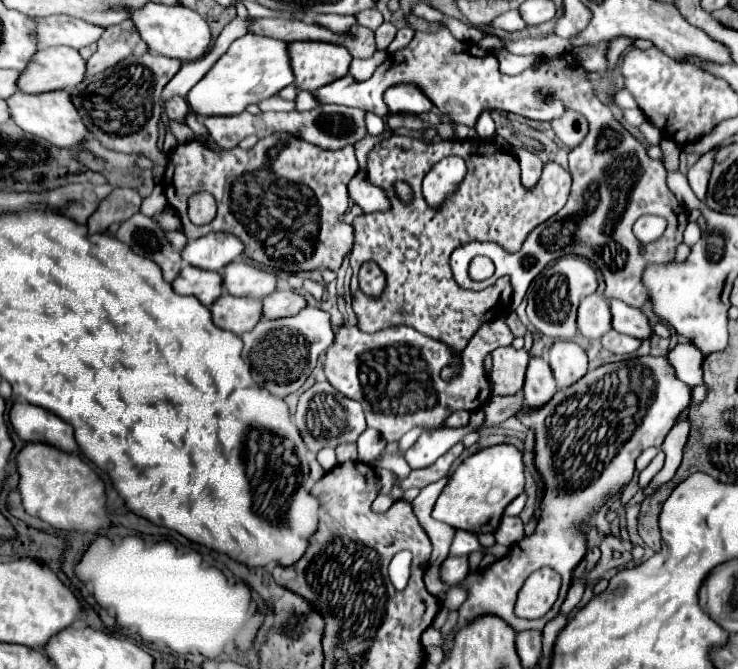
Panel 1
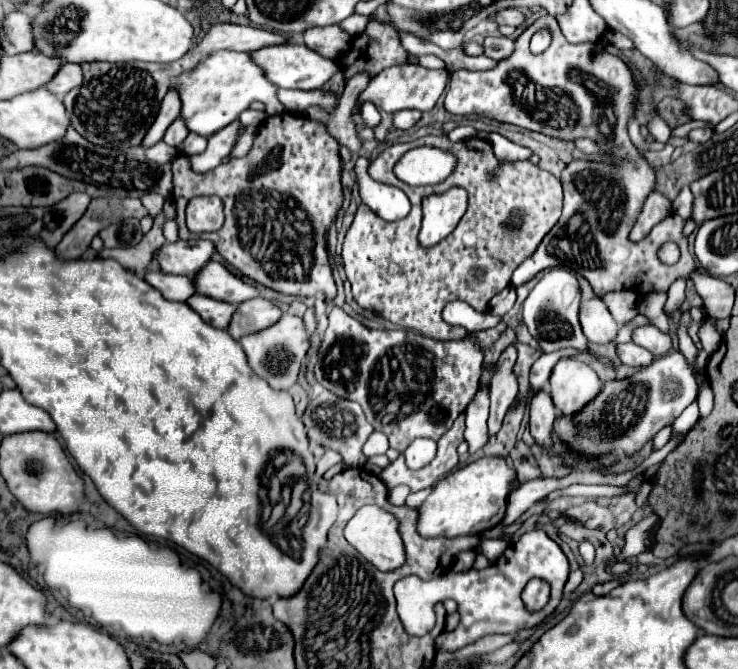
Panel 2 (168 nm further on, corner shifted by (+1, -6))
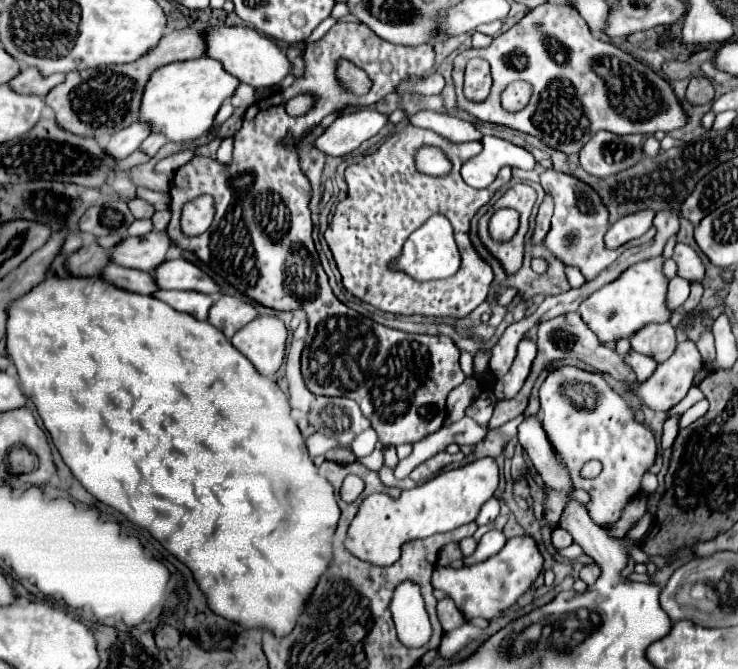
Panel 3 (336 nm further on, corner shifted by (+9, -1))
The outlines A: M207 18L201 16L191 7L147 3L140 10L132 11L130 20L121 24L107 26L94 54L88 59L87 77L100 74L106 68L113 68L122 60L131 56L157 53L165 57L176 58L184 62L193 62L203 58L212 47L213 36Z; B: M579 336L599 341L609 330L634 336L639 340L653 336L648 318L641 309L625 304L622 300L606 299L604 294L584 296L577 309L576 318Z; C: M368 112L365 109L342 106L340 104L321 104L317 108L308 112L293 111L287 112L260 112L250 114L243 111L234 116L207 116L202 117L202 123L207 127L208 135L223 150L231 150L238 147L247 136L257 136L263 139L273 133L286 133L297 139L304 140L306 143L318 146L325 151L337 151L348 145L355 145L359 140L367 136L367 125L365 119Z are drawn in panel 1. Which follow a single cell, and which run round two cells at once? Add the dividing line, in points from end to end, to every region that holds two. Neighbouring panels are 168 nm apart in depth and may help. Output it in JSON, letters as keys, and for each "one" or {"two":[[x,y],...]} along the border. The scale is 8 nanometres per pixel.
{"A":{"two":[[131,20],[138,34],[151,51]]},"B":{"two":[[607,299],[606,304],[611,317],[610,323],[612,328]]},"C":"one"}

